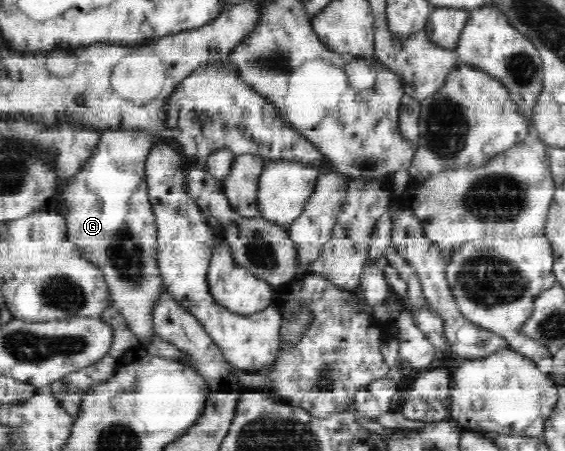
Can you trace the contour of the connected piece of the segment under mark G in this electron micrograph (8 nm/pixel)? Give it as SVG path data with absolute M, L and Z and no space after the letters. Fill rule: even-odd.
M106 129L93 155L86 159L81 171L73 175L75 178L69 180L69 186L63 190L63 198L69 206L69 242L78 247L85 259L101 269L111 291L111 308L116 308L123 315L125 324L137 336L142 347L151 344L155 338L152 306L157 302L158 294L164 290L157 260L157 223L148 197L148 184L143 176L145 163L155 142L149 133L136 129Z

